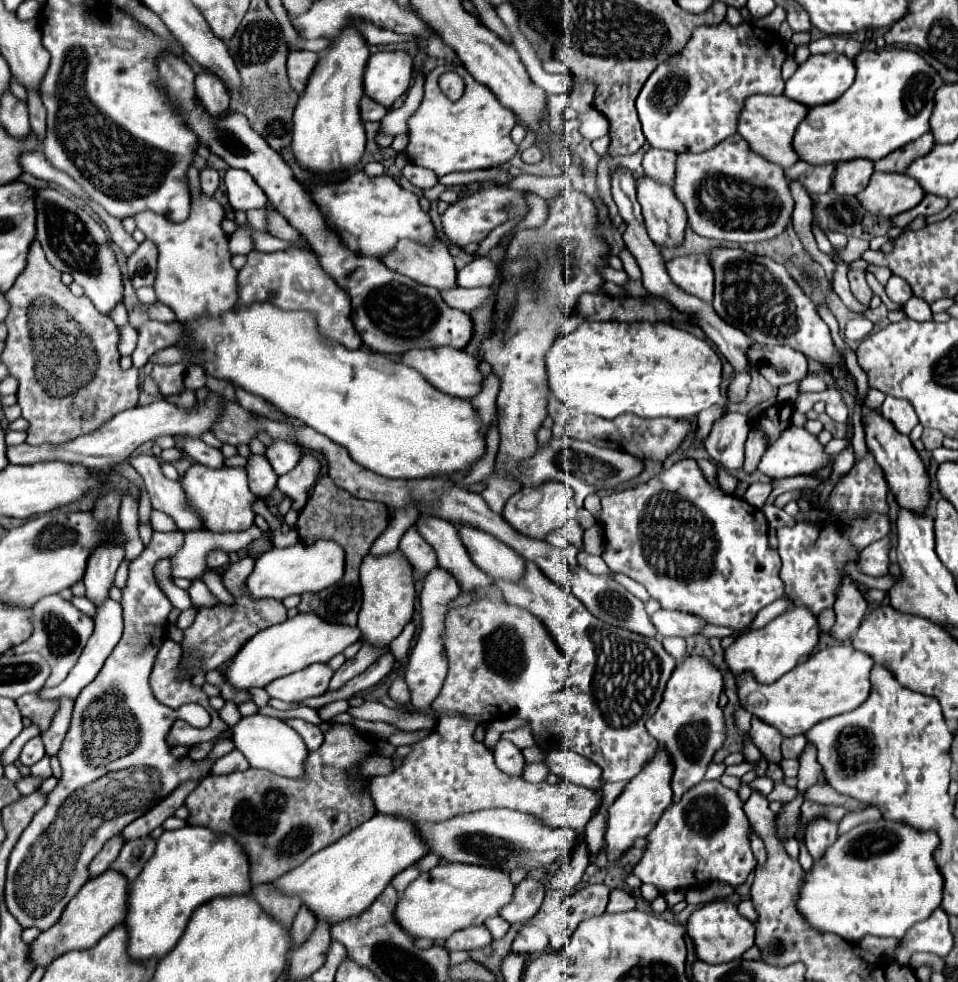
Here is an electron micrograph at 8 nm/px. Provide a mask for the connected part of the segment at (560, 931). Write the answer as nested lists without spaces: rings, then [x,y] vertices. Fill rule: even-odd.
[[[588,885],[574,895],[565,896],[556,911],[549,913],[541,907],[530,923],[544,927],[550,937],[550,947],[560,951],[580,921],[606,911],[608,895],[610,889],[606,885]]]

